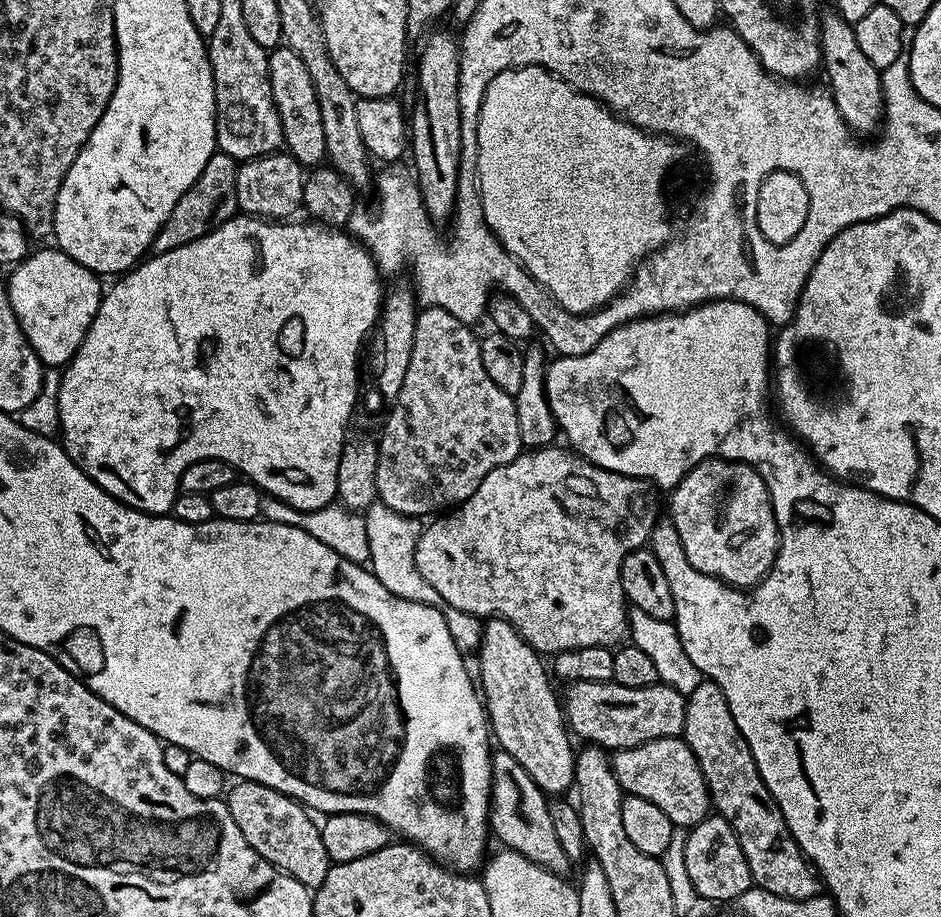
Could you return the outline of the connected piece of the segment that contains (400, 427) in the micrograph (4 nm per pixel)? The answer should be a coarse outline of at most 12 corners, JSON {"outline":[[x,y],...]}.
{"outline":[[421,307],[377,497],[432,518],[522,451],[515,399]]}

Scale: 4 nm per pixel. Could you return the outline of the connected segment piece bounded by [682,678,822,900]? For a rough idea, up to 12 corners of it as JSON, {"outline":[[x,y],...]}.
{"outline":[[701,679],[682,738],[753,885],[821,895],[726,694]]}

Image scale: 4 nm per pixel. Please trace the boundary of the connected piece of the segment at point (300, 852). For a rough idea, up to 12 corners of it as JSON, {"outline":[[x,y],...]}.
{"outline":[[253,780],[226,792],[242,838],[315,890],[330,861],[298,800]]}

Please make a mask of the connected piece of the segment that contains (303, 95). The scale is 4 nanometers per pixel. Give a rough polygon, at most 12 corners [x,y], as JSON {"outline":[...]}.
{"outline":[[302,58],[268,62],[283,147],[305,169],[328,156],[318,94]]}

